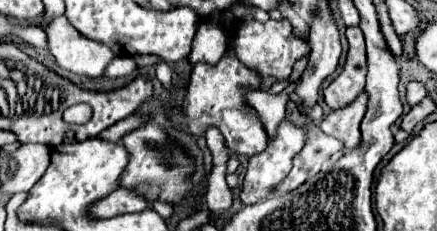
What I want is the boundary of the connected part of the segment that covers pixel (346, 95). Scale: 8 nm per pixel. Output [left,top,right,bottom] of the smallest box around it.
[322,26,366,110]

